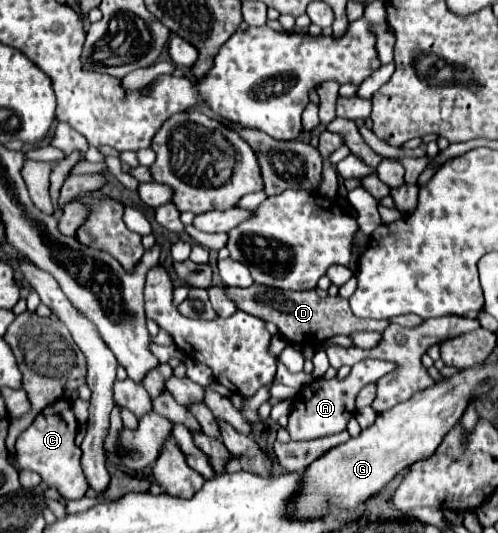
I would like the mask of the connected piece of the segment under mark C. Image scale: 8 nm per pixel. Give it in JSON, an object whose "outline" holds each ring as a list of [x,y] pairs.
{"outline":[[[60,399],[58,403],[52,403],[42,413],[38,413],[32,425],[16,441],[20,467],[36,471],[48,487],[54,487],[62,495],[62,499],[82,499],[88,491],[88,481],[80,467],[80,447],[74,443],[76,431],[78,421],[72,413],[70,401]]]}

